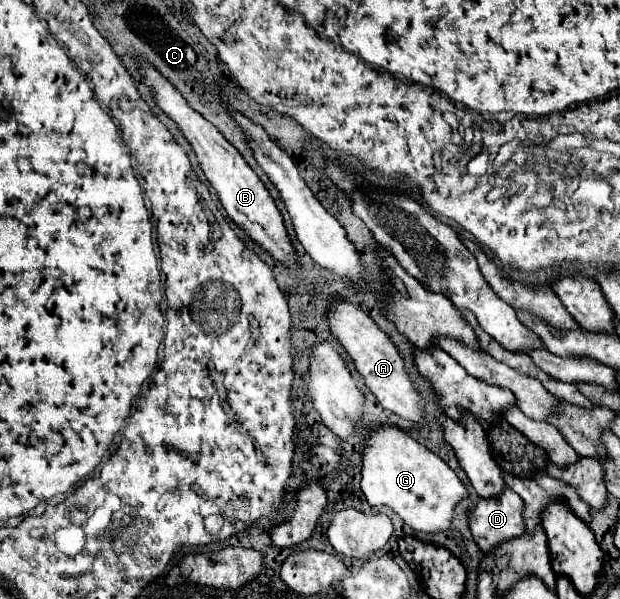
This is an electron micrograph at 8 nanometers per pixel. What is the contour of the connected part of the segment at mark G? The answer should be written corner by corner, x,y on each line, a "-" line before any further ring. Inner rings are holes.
380,427
366,439
360,487
372,507
386,505
398,513
408,527
428,535
448,531
452,527
454,509
468,499
468,489
456,473
438,455
396,427

